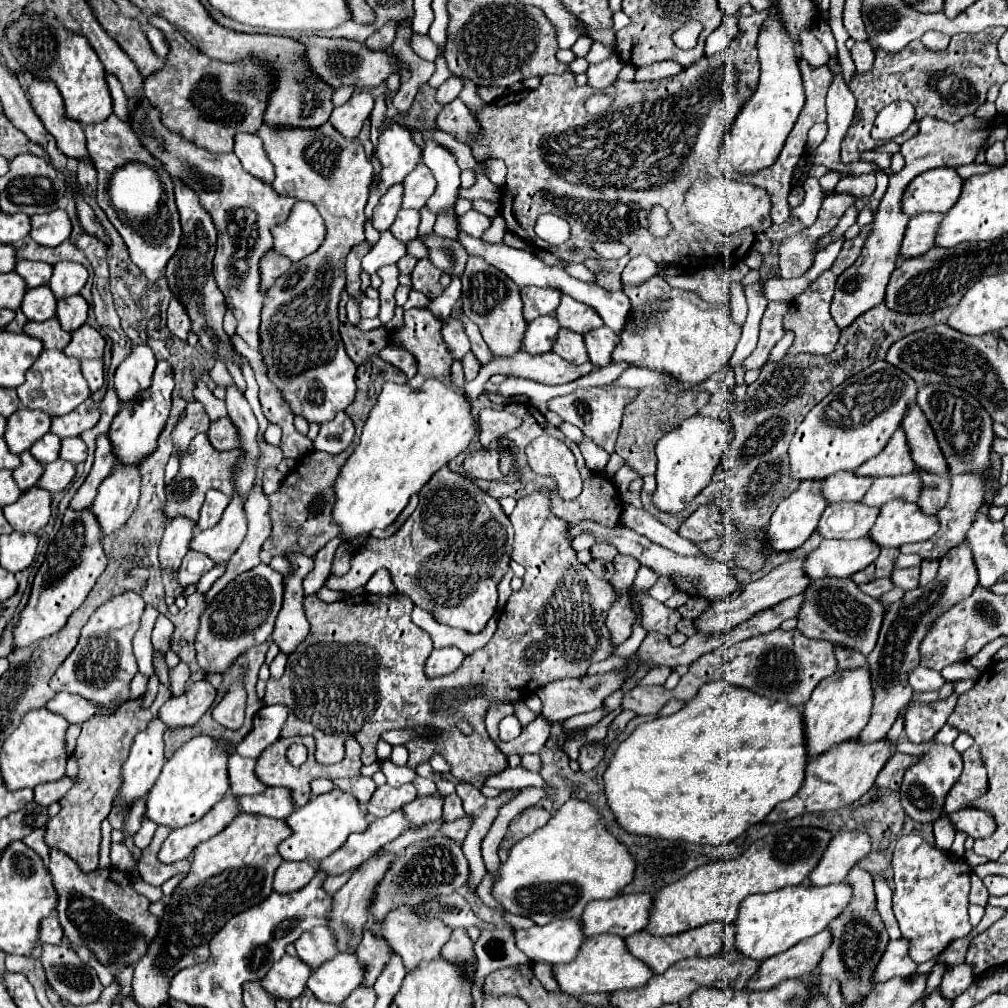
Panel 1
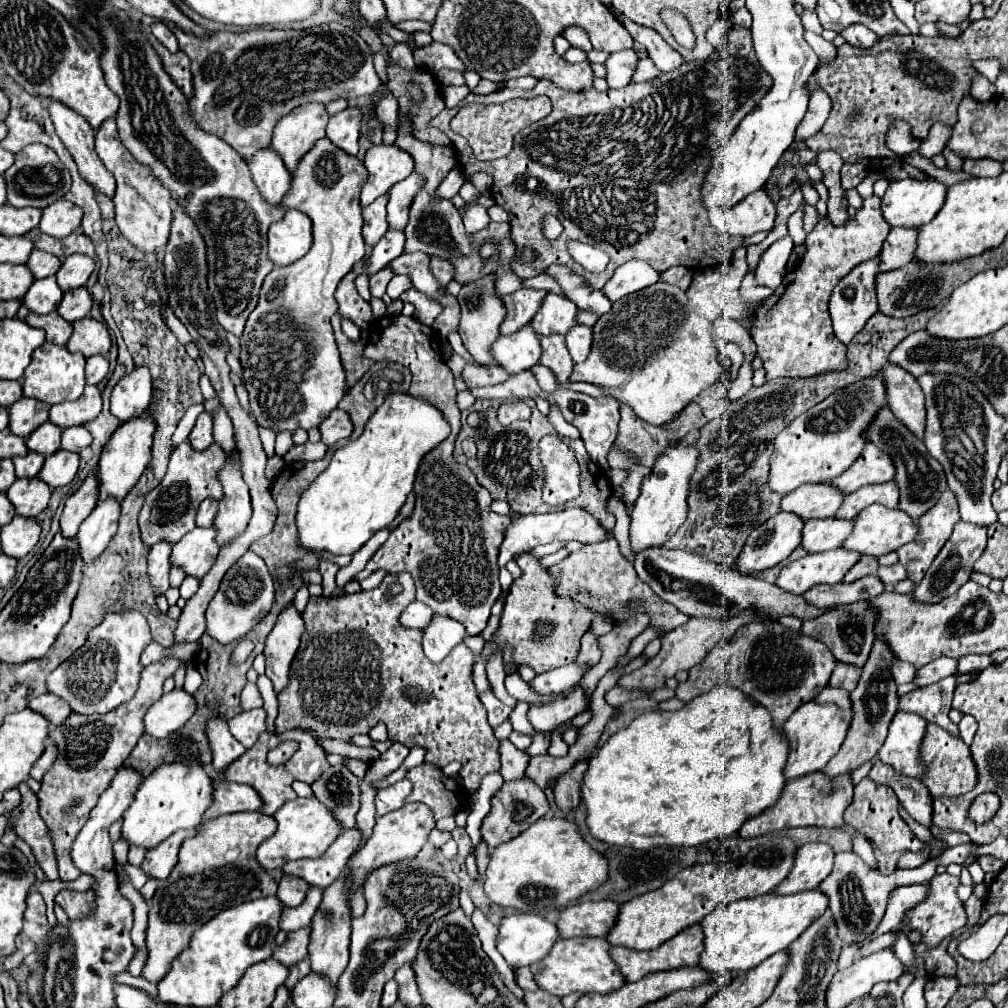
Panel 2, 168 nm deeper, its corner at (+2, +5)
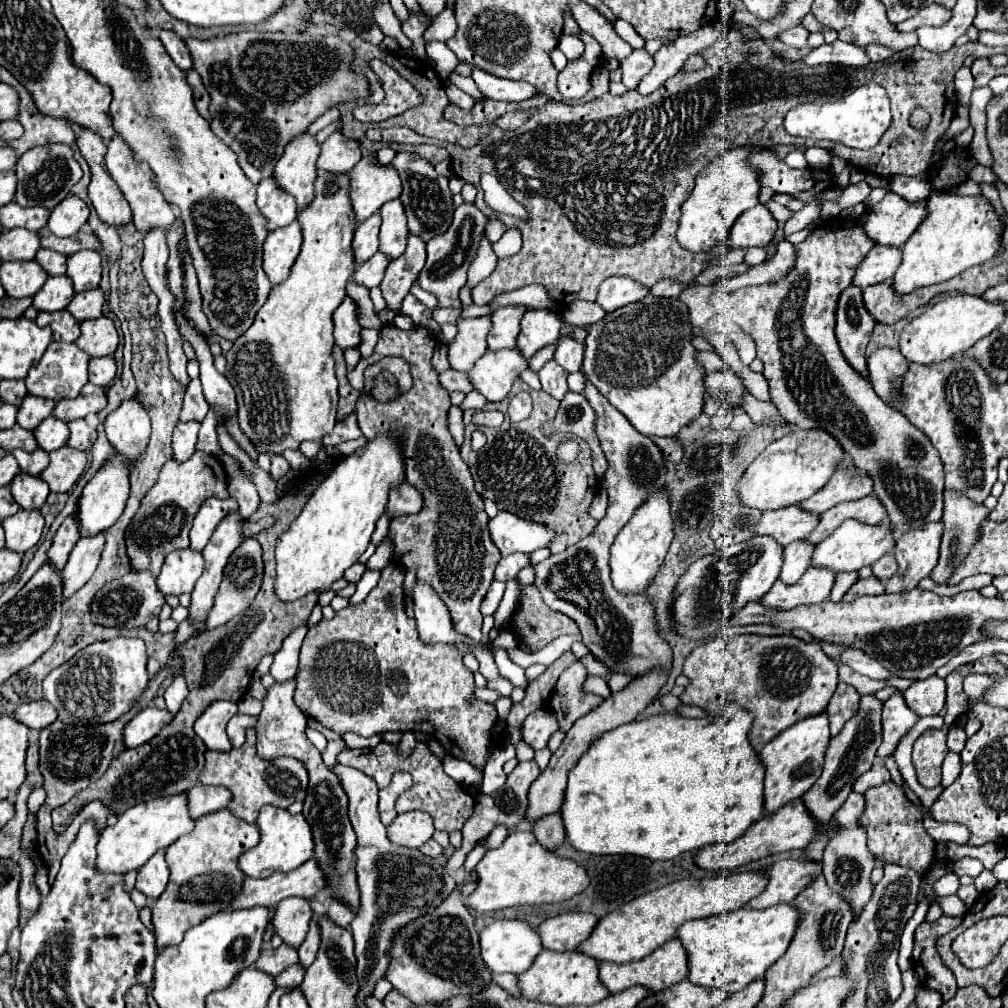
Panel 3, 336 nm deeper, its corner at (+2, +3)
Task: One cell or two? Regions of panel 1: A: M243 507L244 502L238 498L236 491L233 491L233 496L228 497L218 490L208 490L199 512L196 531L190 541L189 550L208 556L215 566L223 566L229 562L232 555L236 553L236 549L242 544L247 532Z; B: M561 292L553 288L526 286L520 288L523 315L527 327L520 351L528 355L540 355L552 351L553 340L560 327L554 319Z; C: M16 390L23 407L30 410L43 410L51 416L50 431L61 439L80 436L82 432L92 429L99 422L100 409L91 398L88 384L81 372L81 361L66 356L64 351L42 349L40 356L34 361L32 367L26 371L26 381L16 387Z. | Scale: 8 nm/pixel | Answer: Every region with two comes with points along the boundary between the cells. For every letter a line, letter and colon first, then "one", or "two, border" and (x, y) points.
A: two, border (231, 497), (221, 513), (221, 517), (212, 527), (196, 530)
B: two, border (554, 313), (540, 315), (527, 323)
C: two, border (90, 397), (84, 399), (70, 411), (51, 417)

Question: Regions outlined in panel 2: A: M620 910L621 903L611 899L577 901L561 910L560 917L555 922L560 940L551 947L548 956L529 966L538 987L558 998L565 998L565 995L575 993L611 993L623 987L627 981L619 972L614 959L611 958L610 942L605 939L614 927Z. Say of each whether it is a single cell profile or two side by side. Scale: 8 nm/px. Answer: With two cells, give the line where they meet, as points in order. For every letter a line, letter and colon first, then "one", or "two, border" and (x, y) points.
A: two, border (560, 938), (573, 936), (602, 936), (604, 938)

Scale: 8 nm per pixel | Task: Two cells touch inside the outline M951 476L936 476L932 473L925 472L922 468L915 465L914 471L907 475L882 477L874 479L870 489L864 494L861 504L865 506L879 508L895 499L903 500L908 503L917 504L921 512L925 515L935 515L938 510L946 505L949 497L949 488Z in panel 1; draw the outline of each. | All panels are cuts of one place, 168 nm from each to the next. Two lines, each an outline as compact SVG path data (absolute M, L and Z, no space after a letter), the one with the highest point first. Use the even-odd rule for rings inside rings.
M915 465L913 472L921 479L920 496L915 503L917 508L925 515L937 514L948 500L951 476L936 476L925 472L918 465Z
M916 473L874 479L870 489L864 494L861 504L879 508L895 499L916 503L920 496L921 479Z

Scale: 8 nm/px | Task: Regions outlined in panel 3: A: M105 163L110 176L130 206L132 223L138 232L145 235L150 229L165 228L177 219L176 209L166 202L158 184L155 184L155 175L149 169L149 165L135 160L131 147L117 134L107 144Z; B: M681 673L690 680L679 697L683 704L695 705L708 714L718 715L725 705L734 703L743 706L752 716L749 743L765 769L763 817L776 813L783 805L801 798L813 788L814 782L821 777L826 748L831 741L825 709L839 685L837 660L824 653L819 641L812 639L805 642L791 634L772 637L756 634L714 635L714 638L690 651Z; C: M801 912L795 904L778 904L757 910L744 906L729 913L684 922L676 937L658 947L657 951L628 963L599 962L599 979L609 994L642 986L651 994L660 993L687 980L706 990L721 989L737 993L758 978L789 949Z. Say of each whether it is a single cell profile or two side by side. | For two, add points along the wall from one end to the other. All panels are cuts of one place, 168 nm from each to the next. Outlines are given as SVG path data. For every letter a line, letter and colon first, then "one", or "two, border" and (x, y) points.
A: one
B: two, border (824, 712), (805, 716), (791, 724), (757, 752)
C: two, border (675, 938), (681, 943), (686, 953), (687, 979)

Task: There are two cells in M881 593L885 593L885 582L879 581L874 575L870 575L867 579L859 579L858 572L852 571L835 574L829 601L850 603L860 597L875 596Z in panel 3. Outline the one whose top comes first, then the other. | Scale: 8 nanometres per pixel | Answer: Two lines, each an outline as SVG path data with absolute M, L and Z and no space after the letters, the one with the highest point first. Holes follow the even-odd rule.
M858 572L835 574L835 582L829 595L829 601L833 601L833 603L843 602L844 595L855 581L859 581Z
M870 575L867 579L855 581L854 585L844 595L843 602L850 603L860 597L875 596L881 593L885 593L885 582L879 581L874 575Z

